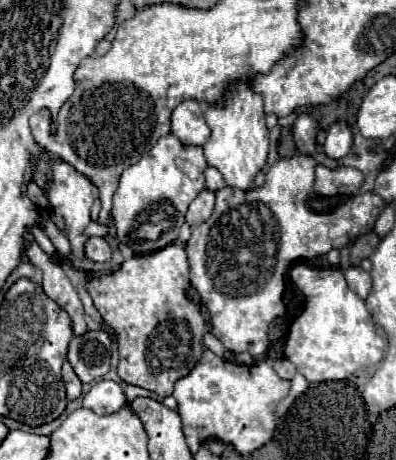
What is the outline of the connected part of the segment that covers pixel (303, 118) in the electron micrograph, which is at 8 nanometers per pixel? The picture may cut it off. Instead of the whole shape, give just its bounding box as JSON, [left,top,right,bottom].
[293,113,337,169]

